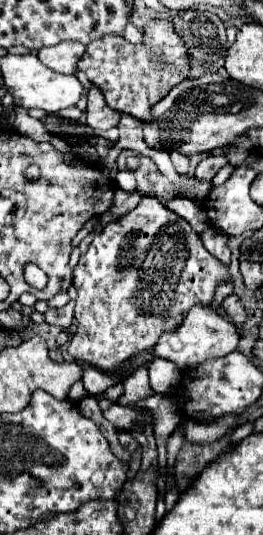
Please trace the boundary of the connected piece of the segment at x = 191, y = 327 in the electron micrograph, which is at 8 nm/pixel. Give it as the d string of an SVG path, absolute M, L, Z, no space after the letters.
M194 306L184 316L184 322L176 330L164 334L164 338L160 338L156 342L154 358L172 360L182 370L186 370L186 368L198 366L200 362L204 362L208 358L218 358L218 356L226 356L226 354L234 352L238 346L238 340L240 340L240 334L230 318L216 312L212 306Z

